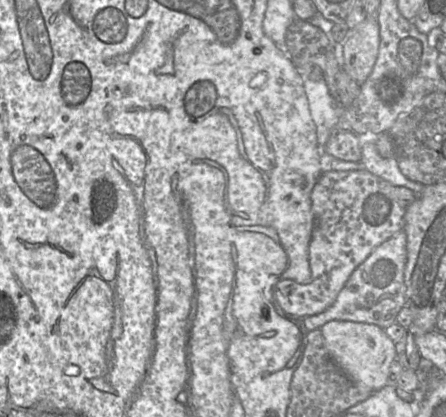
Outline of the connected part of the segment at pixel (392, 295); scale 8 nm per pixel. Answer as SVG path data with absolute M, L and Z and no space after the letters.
M401 230L377 246L351 273L331 306L316 315L303 318L306 331L320 329L333 320L374 324L383 329L396 323L397 314L405 306L406 242L406 233Z

